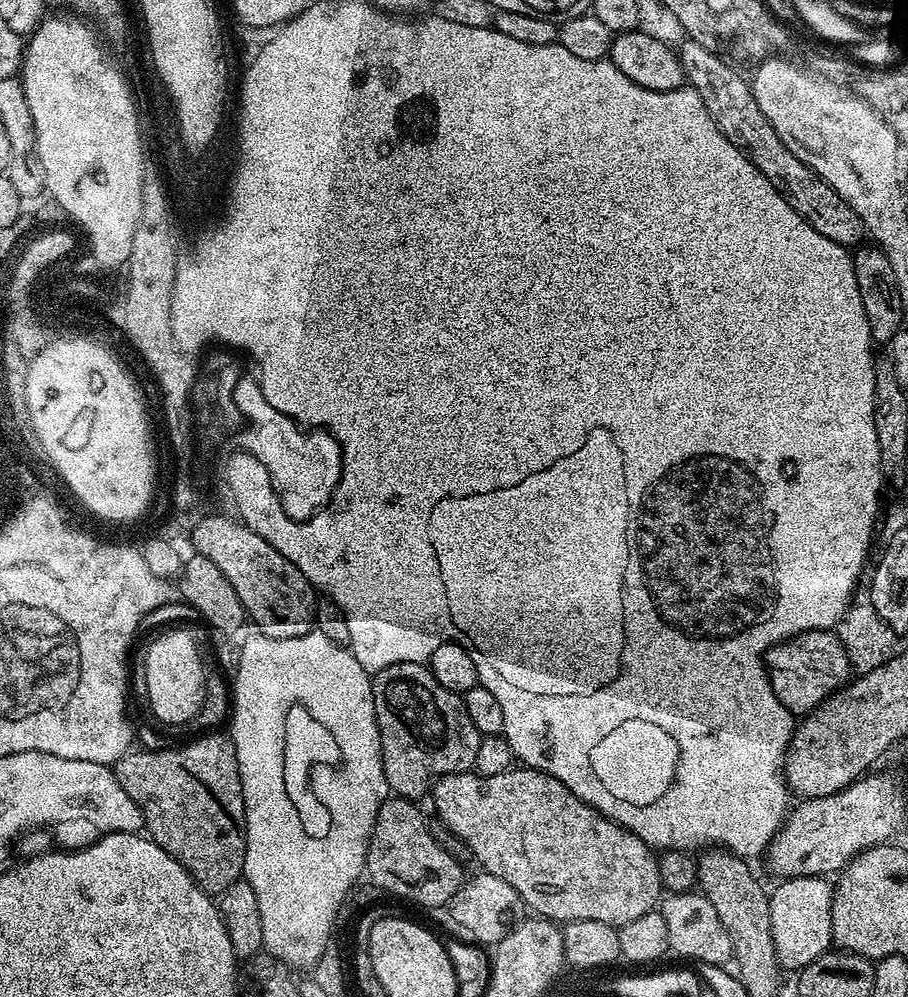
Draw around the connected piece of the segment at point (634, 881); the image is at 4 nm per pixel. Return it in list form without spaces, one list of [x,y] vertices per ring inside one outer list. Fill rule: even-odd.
[[[513,766],[502,774],[493,776],[482,776],[475,770],[467,772],[455,772],[449,776],[443,776],[436,781],[431,793],[430,801],[436,807],[436,812],[440,815],[440,820],[452,831],[451,835],[457,840],[461,840],[472,852],[472,860],[480,863],[479,867],[483,871],[494,874],[494,878],[502,878],[502,882],[510,882],[514,890],[524,899],[525,905],[532,908],[537,917],[553,922],[567,922],[569,920],[593,920],[594,922],[606,922],[617,930],[626,922],[634,922],[634,918],[642,918],[642,914],[653,911],[661,903],[662,885],[660,883],[660,861],[657,853],[649,848],[642,838],[638,838],[630,830],[626,830],[621,824],[615,824],[612,820],[607,820],[600,812],[593,810],[586,802],[582,802],[558,778],[550,774],[540,772],[536,768],[527,766]]]

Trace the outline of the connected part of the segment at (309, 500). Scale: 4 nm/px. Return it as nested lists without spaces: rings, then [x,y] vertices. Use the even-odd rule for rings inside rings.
[[[243,373],[233,392],[236,406],[238,406],[243,419],[247,422],[246,431],[239,435],[239,447],[243,451],[249,451],[252,456],[258,458],[267,468],[275,492],[283,504],[283,509],[292,520],[309,520],[325,507],[331,499],[334,490],[341,478],[341,448],[335,438],[321,429],[305,430],[296,421],[275,410],[270,402],[267,402],[262,394],[259,377],[253,373]]]

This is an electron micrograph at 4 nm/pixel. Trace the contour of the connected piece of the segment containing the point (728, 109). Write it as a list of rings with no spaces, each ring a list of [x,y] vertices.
[[[687,38],[678,45],[678,55],[684,67],[687,87],[693,88],[698,98],[702,98],[710,118],[714,118],[714,126],[718,126],[718,130],[722,130],[722,134],[726,134],[726,138],[734,142],[734,146],[747,154],[753,166],[768,179],[770,186],[774,186],[774,190],[778,190],[782,198],[786,198],[786,202],[790,202],[790,206],[794,206],[794,210],[798,210],[798,214],[806,218],[806,222],[810,222],[810,226],[814,226],[818,234],[822,234],[822,238],[830,238],[830,242],[845,246],[859,245],[866,233],[858,214],[819,174],[786,148],[775,133],[774,126],[762,114],[746,76],[744,78],[742,73],[735,72],[732,69],[735,67],[729,61],[706,50],[701,43]]]

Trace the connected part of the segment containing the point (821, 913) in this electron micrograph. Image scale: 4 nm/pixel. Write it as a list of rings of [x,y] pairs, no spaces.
[[[793,876],[779,881],[776,889],[771,889],[770,934],[774,934],[774,950],[785,969],[799,970],[814,962],[833,947],[832,939],[832,889],[833,885],[822,876]]]

